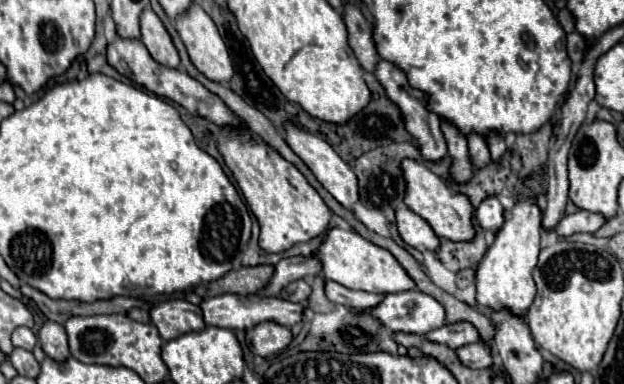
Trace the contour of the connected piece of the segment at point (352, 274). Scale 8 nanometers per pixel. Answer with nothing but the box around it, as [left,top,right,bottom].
[315,227,415,293]

